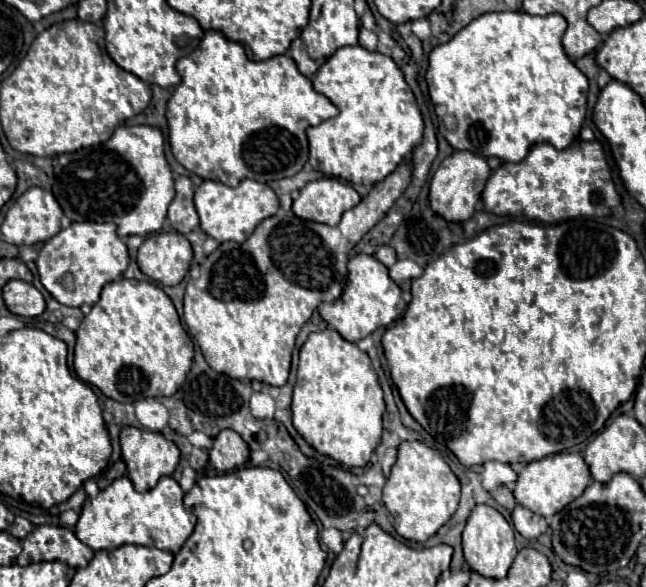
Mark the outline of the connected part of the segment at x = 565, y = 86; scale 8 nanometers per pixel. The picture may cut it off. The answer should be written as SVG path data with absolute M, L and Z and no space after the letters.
M524 11L484 13L462 27L448 43L434 47L428 55L426 83L430 101L442 127L444 115L454 115L458 129L440 129L446 141L460 151L470 151L480 157L498 157L502 161L522 161L536 143L550 143L556 149L566 149L580 133L586 115L588 79L568 59L562 49L566 19L558 13L536 17Z

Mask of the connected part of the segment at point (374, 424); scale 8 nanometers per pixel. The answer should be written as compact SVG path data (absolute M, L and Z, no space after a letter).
M334 329L310 333L300 349L298 379L292 397L292 423L294 429L306 439L306 443L312 445L318 453L336 459L344 467L364 467L380 443L382 415L384 415L382 387L372 369L370 357L364 351L360 351L356 343L342 339L340 333Z

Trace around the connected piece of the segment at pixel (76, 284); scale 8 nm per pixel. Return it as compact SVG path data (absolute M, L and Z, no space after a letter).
M72 223L58 235L48 239L36 259L38 277L44 289L62 305L80 307L84 303L94 305L100 299L100 291L106 283L118 279L128 267L128 249L116 235L114 223Z

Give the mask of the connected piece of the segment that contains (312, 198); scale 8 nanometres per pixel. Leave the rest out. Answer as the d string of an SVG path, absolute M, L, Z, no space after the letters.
M322 177L306 183L292 203L292 211L300 219L336 225L344 211L360 203L360 195L344 181Z

